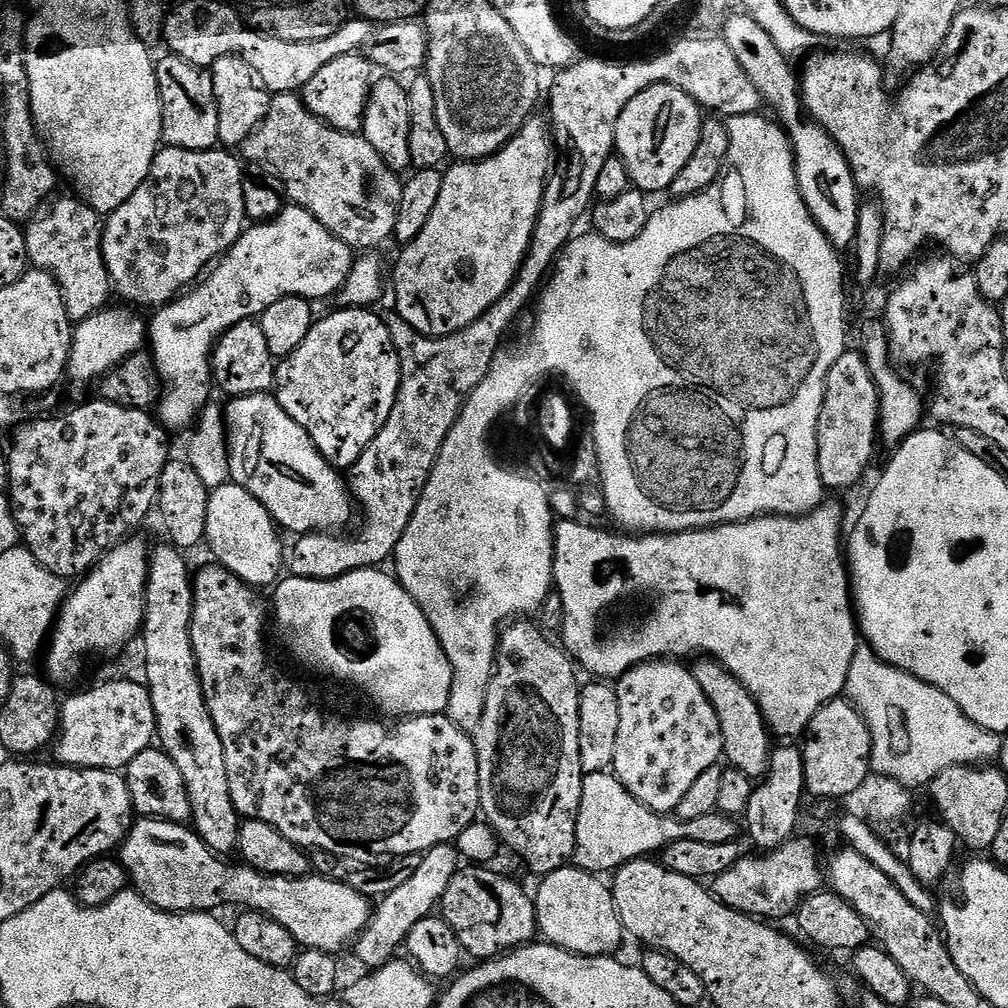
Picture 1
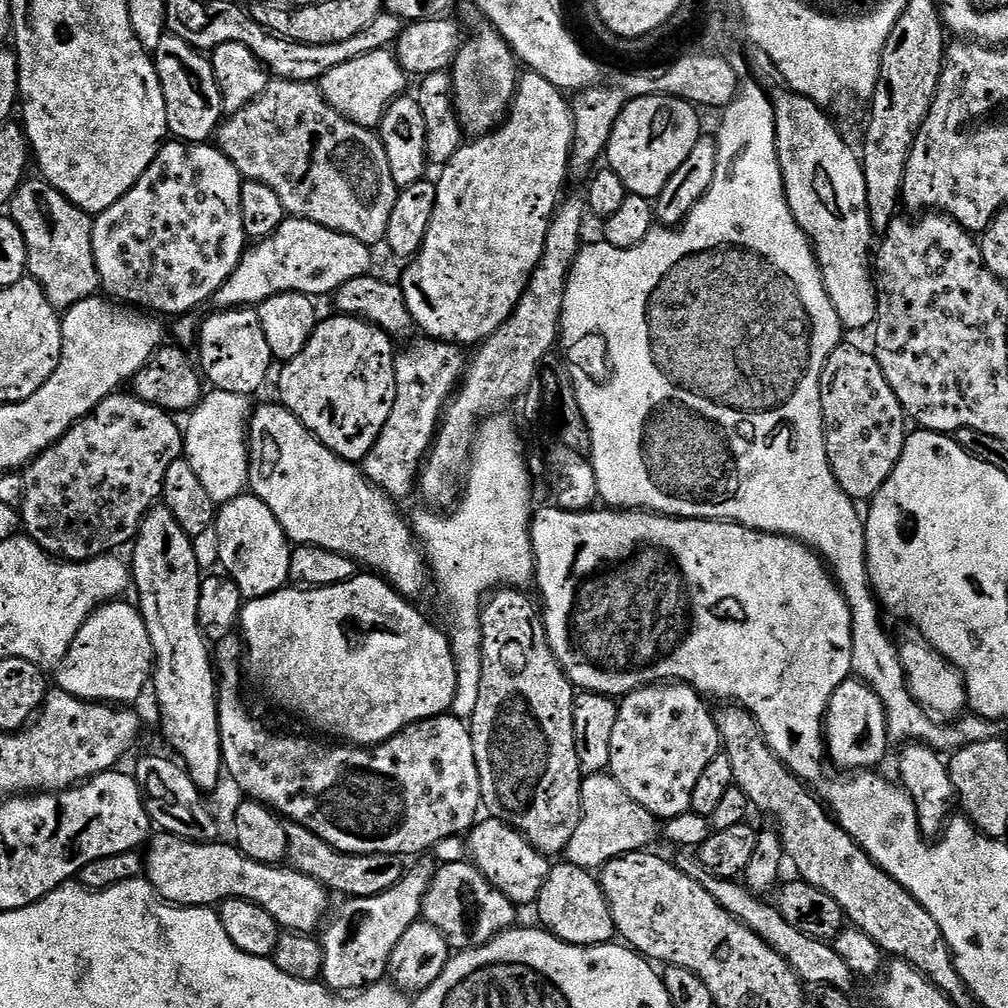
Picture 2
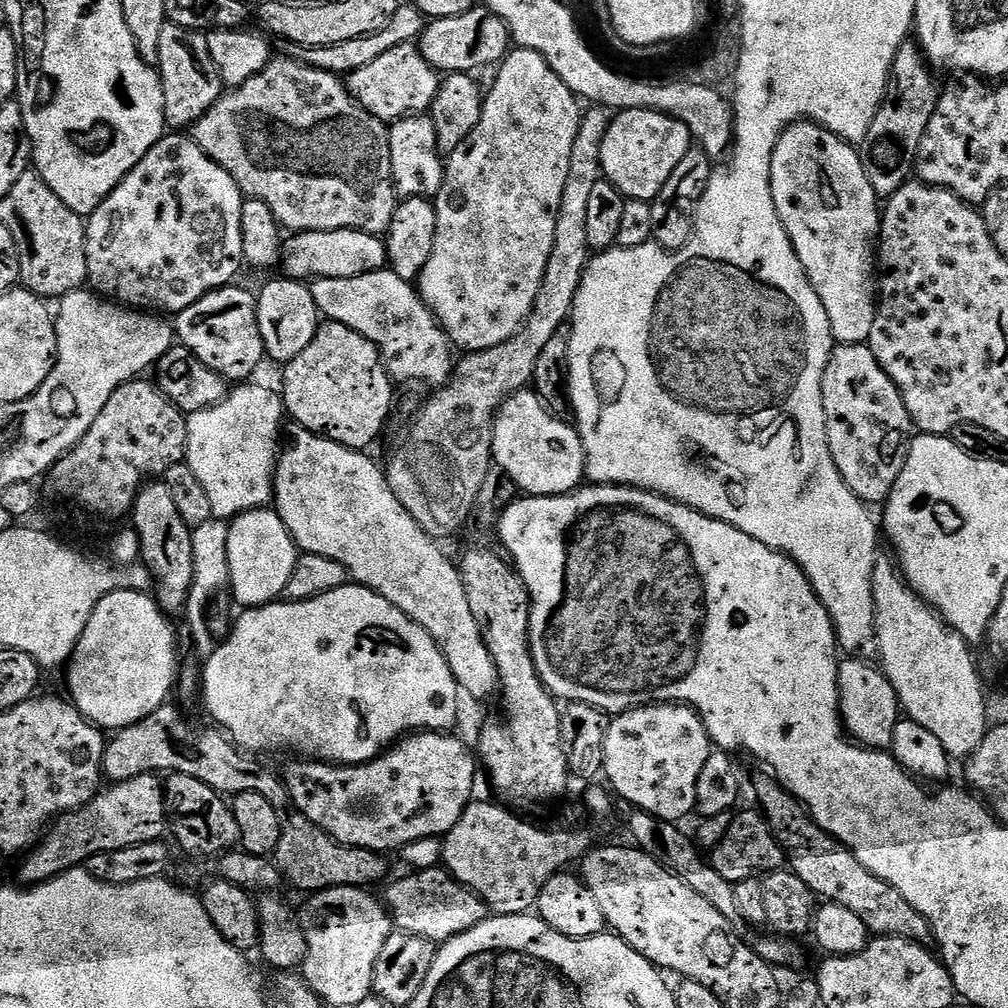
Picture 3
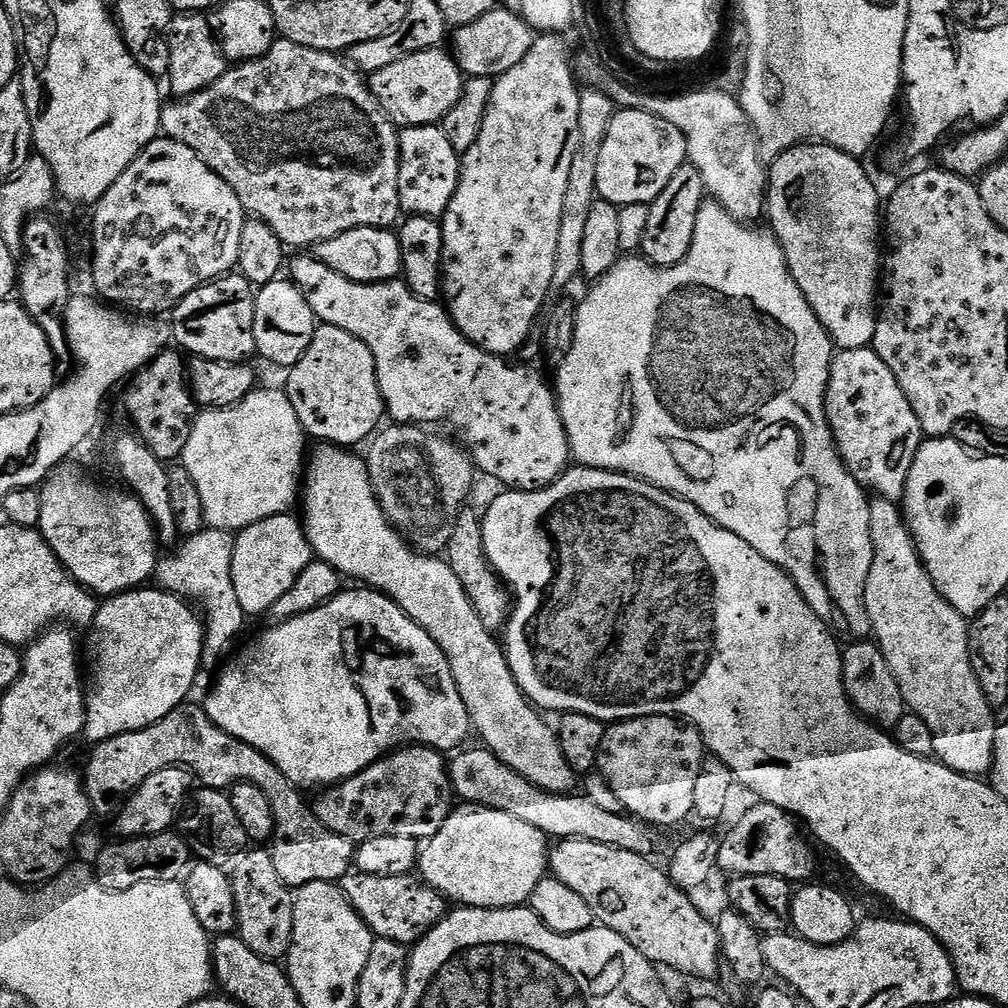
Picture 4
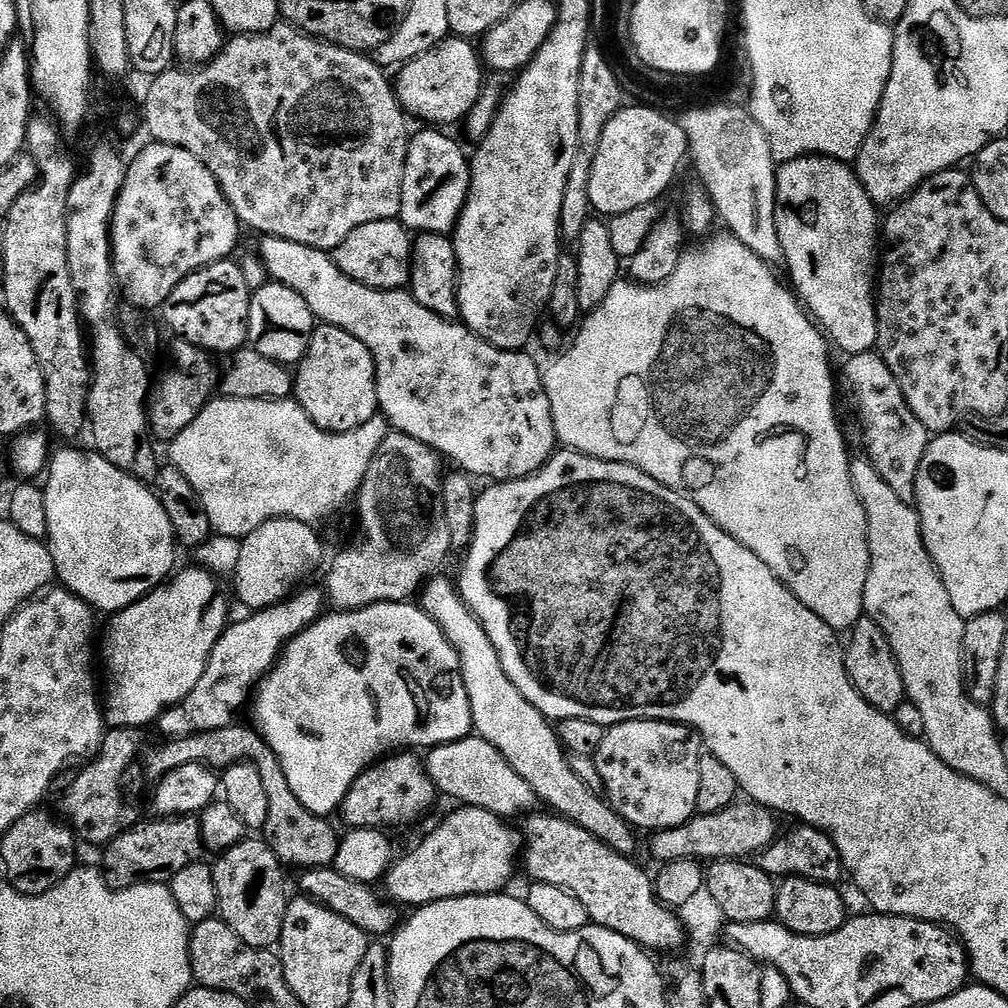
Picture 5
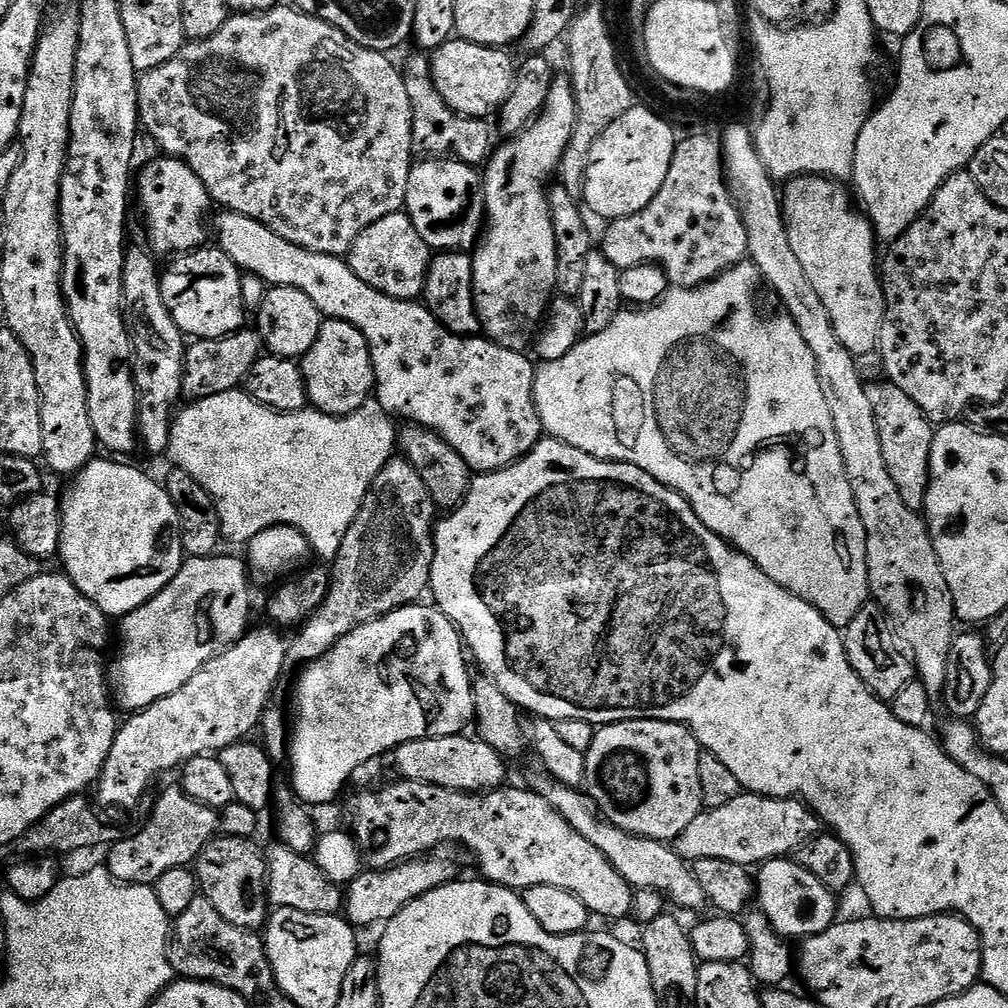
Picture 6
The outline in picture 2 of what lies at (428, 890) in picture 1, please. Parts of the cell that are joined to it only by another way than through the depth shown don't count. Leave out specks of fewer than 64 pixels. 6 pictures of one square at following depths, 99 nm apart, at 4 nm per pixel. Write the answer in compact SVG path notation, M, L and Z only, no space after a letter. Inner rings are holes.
M416 864L413 868L411 865L390 890L377 896L358 896L343 901L340 913L323 925L324 936L319 937L320 948L324 951L320 974L327 987L337 994L352 994L385 979L394 946L398 946L402 934L421 919L422 902L433 871L433 865Z

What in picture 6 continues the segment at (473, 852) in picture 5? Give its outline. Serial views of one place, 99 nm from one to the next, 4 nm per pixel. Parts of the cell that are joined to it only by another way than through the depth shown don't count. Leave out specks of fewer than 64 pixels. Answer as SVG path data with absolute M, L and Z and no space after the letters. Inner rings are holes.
M413 858L387 872L361 871L360 877L346 888L343 911L349 924L363 930L371 924L383 926L403 910L405 906L457 879L456 868L448 860Z

